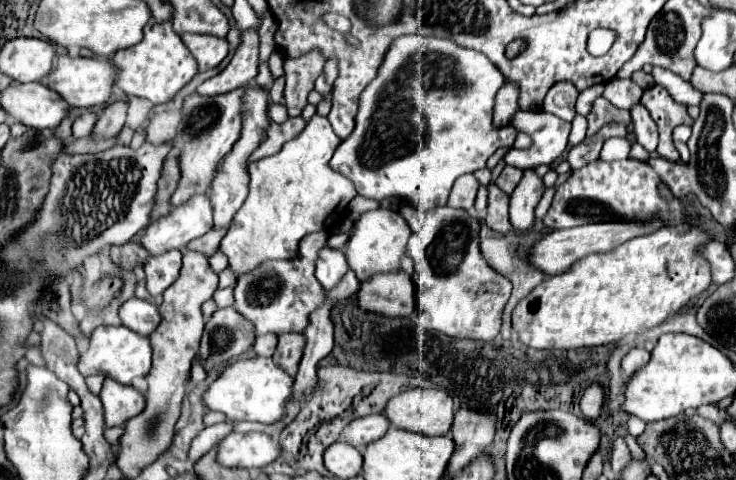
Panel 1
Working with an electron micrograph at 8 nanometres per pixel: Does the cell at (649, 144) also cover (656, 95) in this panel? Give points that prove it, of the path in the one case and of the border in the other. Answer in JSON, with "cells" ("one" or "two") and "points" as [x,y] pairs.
{"cells":"two","points":[[640,101],[642,102],[642,105],[646,107],[646,109],[650,112],[652,119],[656,122],[657,125],[659,141],[655,151]]}

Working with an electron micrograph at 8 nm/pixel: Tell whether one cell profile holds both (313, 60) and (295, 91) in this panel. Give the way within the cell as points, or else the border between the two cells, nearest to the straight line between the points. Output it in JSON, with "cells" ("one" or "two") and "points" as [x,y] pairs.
{"cells":"one","points":[[303,80]]}

